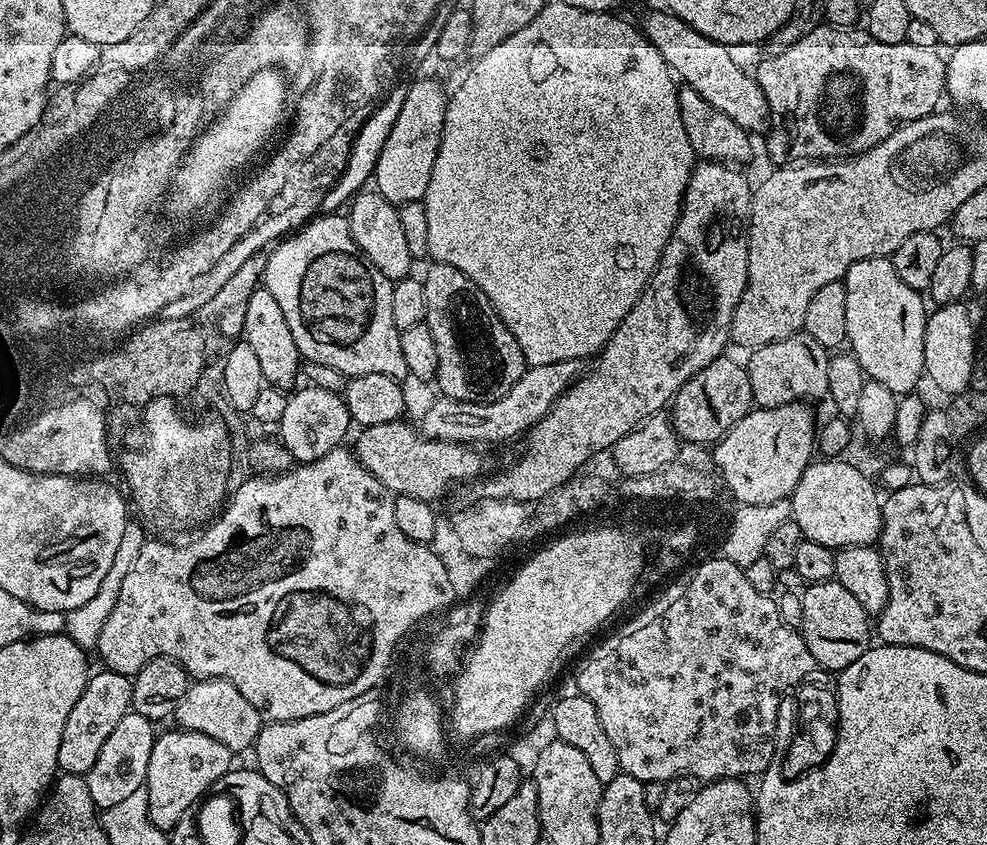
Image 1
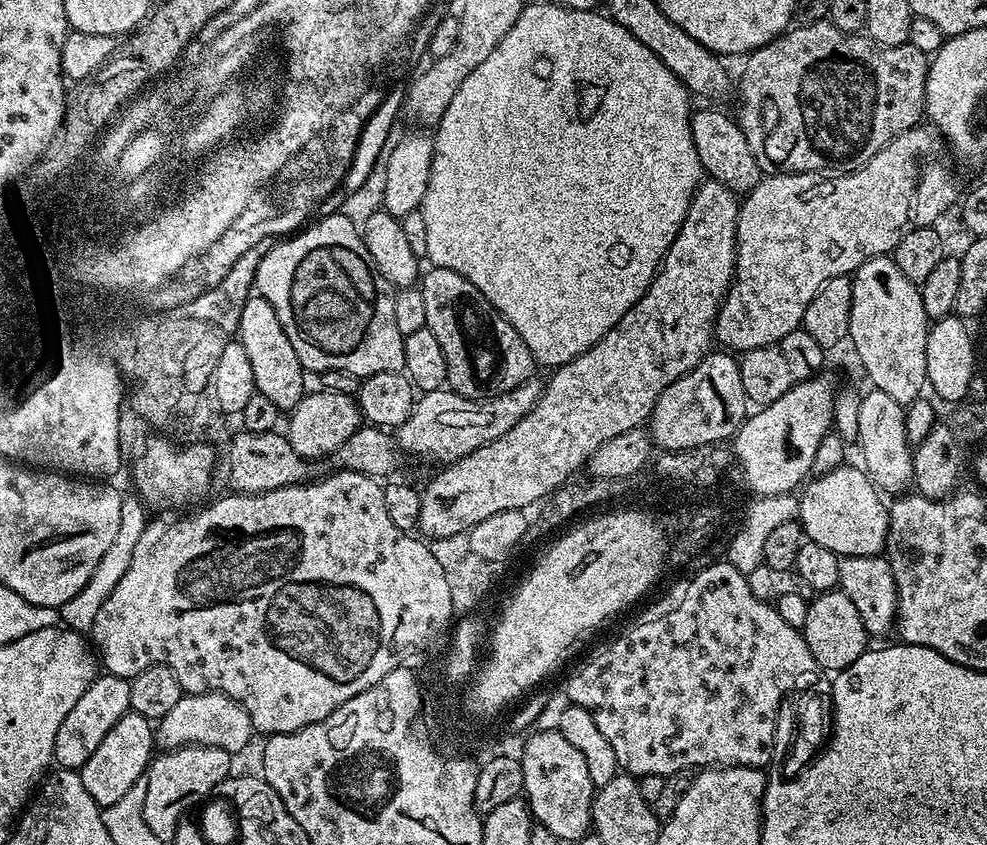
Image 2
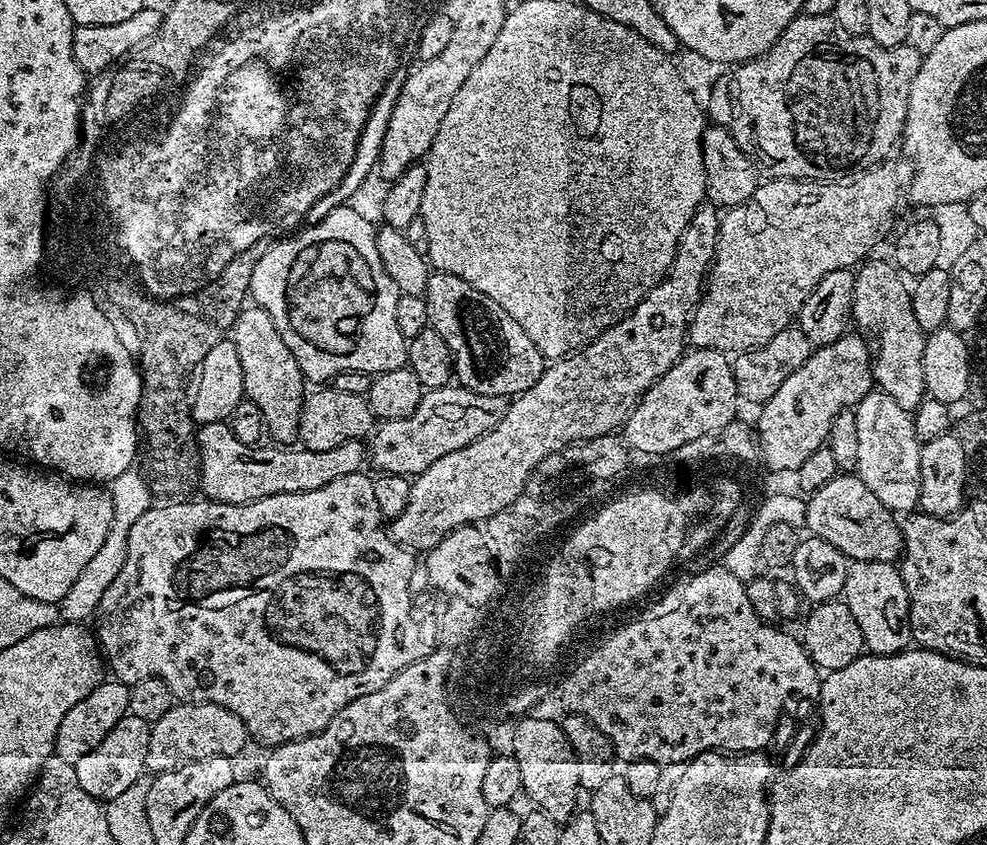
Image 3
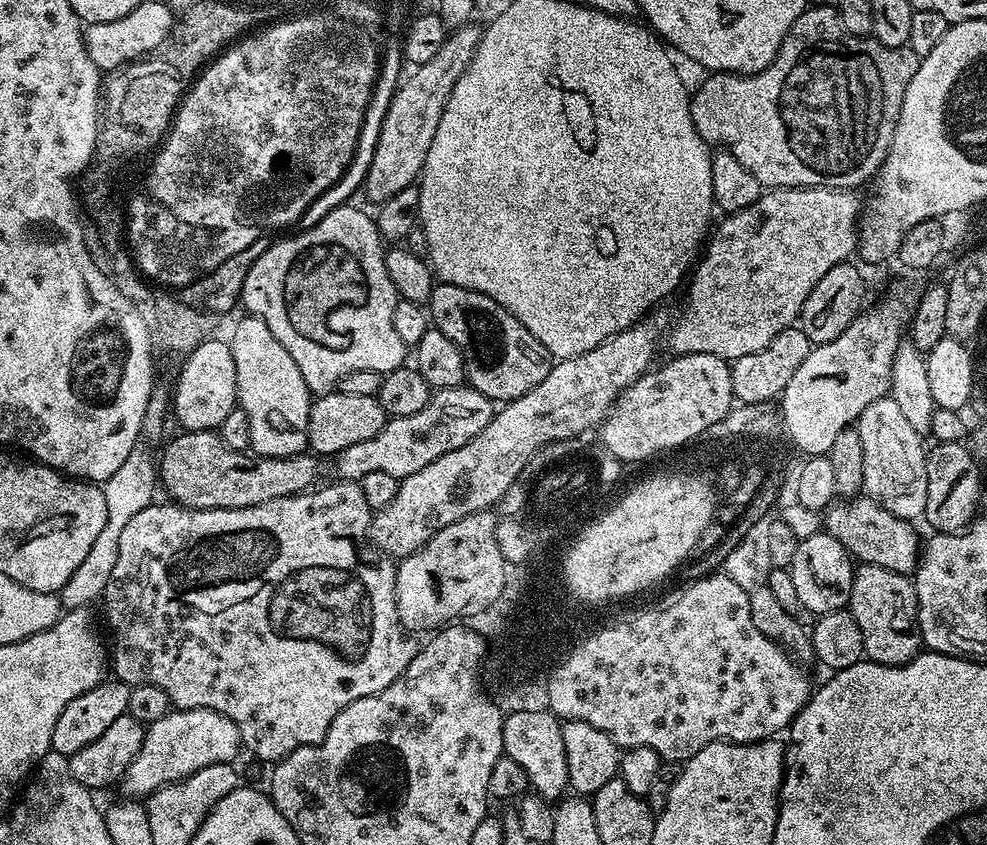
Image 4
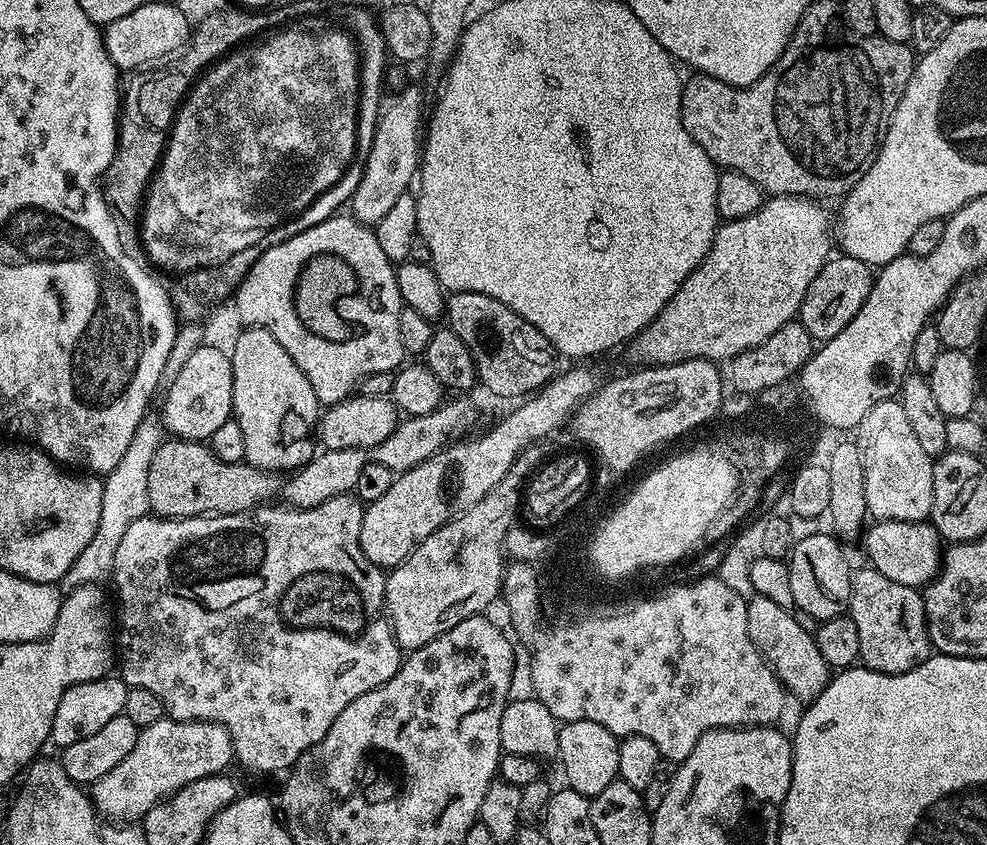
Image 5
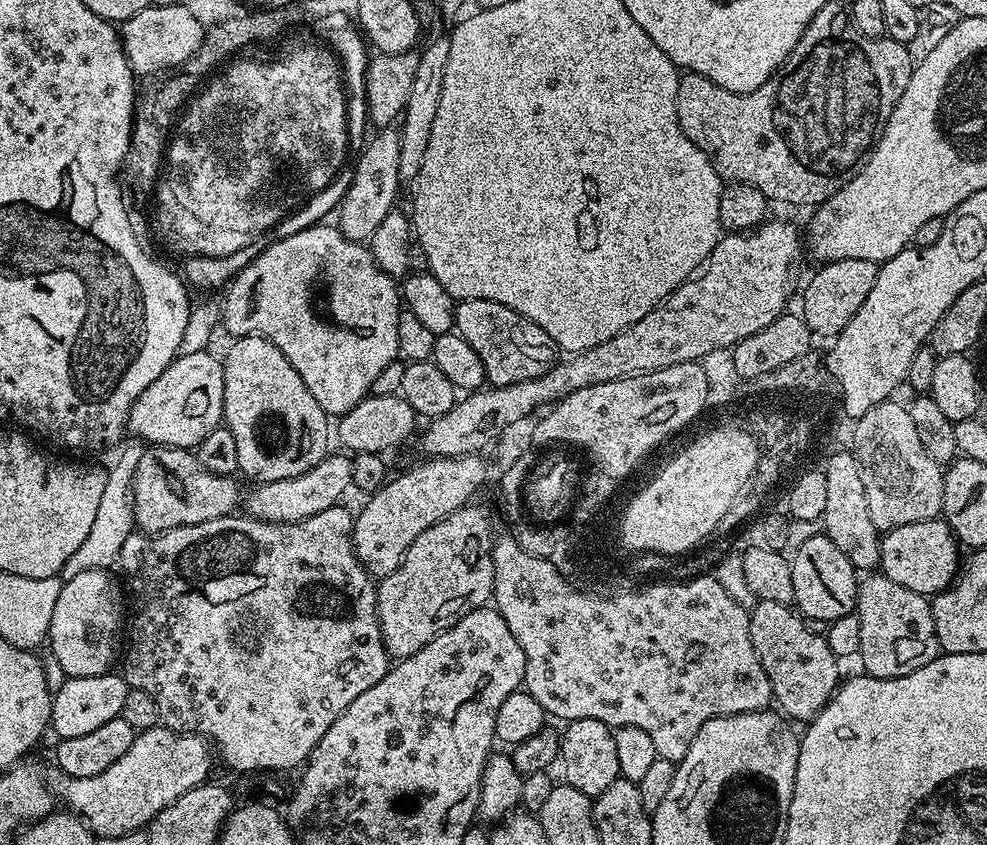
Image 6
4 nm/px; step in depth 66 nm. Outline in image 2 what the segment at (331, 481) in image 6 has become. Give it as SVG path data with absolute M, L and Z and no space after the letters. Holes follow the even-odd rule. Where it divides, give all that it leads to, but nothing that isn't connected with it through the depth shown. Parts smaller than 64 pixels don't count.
M533 378L522 382L522 386L501 396L491 396L489 400L471 400L447 387L442 387L437 392L423 393L417 399L410 418L406 418L401 428L395 429L395 443L401 453L409 452L424 460L460 460L466 454L502 438L506 430L518 426L518 422L522 422L522 418L530 414L542 391L541 381L538 380Z

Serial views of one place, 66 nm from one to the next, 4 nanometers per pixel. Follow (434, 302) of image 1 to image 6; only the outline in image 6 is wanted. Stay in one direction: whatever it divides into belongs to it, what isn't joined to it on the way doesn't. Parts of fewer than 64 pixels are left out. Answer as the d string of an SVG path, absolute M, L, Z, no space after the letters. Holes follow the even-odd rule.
M474 298L459 301L455 331L466 338L478 358L482 358L484 379L493 388L533 380L546 374L546 370L558 362L557 346L542 326L530 322L530 318L522 318L522 314L510 310L510 306L502 306L493 300Z

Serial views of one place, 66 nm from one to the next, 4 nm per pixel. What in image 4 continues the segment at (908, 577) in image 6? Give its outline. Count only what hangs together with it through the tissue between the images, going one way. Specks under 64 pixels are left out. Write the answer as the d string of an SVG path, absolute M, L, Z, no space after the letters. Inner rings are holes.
M867 494L857 495L847 502L833 503L823 513L822 524L830 535L842 542L849 556L860 564L882 566L886 570L908 576L915 573L916 565L920 563L922 540L916 537L912 529L915 527L909 521L890 514L890 510L886 510Z

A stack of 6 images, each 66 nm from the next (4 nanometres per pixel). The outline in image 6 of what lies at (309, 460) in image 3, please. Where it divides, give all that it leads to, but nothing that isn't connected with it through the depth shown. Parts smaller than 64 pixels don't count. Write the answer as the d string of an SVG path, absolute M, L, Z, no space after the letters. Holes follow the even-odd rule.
M145 447L132 480L135 527L145 534L165 532L231 516L242 502L239 479L214 474L186 448Z

